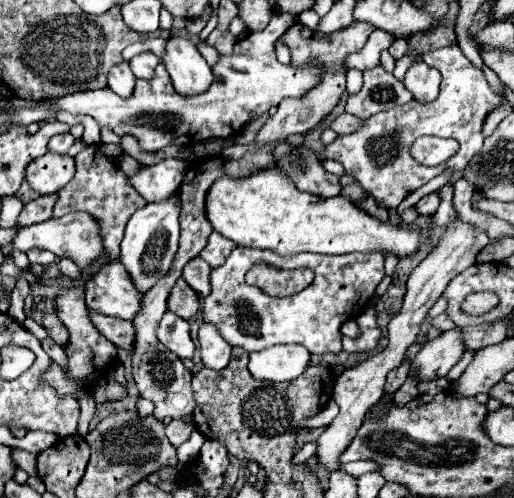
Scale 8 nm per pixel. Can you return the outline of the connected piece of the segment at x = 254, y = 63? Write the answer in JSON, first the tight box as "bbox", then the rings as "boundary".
{"bbox":[55,16,321,152],"boundary":[[[273,16],[265,30],[239,40],[233,56],[220,56],[219,62],[212,67],[218,79],[201,96],[175,96],[165,64],[159,64],[151,80],[137,80],[135,92],[129,98],[119,98],[113,90],[101,88],[57,98],[55,106],[57,110],[67,110],[71,114],[89,114],[99,126],[109,126],[117,136],[133,134],[145,152],[157,152],[169,144],[193,146],[207,138],[227,138],[239,132],[251,116],[259,118],[283,98],[303,96],[305,90],[319,82],[321,68],[317,62],[311,62],[303,70],[281,64],[275,56],[277,40],[279,16]]]}

